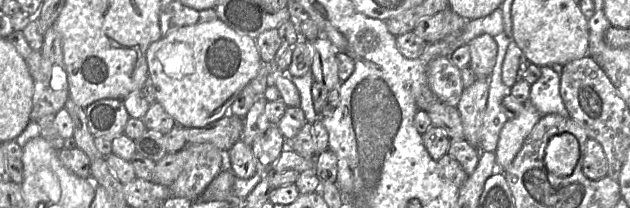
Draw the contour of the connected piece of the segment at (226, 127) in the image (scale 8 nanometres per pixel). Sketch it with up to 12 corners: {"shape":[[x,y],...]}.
{"shape":[[226,116],[184,127],[188,143],[228,151],[241,138],[244,117]]}

